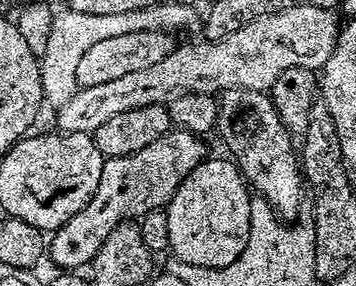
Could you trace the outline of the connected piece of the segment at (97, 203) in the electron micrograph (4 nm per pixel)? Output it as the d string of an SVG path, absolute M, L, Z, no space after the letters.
M179 126L128 156L106 157L101 170L101 182L97 182L97 190L89 202L85 202L77 214L50 233L49 260L51 256L52 262L59 264L55 266L90 265L101 242L116 225L170 204L171 195L178 190L181 182L208 155L206 146L199 140L202 139L196 133Z

